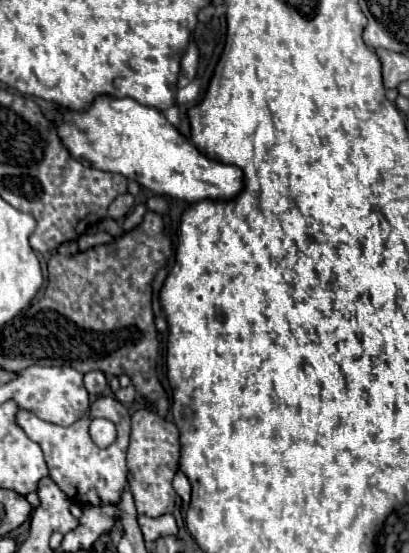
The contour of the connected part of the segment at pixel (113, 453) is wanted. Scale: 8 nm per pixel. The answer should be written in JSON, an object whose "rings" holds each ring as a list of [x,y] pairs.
{"rings":[[[101,395],[91,405],[89,415],[103,417],[103,419],[109,419],[115,423],[115,427],[117,427],[115,443],[111,443],[105,449],[101,449],[93,443],[93,439],[89,435],[91,417],[83,417],[69,427],[59,427],[59,425],[47,423],[47,421],[41,421],[39,417],[35,417],[33,413],[23,409],[17,413],[17,425],[21,425],[21,429],[27,433],[29,439],[33,439],[41,445],[41,449],[45,453],[45,461],[49,465],[51,479],[67,493],[69,499],[79,501],[83,505],[107,505],[107,503],[113,505],[119,501],[119,495],[127,481],[125,451],[129,445],[129,429],[131,429],[129,411],[115,397]]]}

